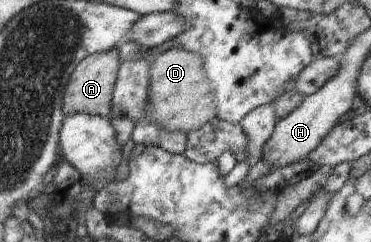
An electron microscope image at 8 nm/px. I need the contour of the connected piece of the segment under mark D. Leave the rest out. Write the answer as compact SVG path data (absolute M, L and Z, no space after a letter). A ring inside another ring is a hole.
M172 46L162 52L150 64L148 114L154 123L170 131L189 131L200 129L216 117L216 100L214 99L210 78L204 69L201 55L184 48Z

